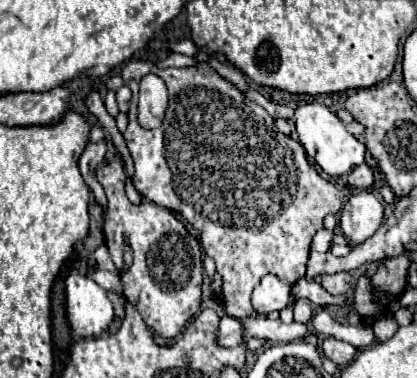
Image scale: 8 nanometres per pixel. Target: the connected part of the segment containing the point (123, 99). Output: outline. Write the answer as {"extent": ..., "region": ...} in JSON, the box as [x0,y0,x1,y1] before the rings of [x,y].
{"extent":[116,85,132,113],"region":[[[122,85],[122,87],[116,91],[116,101],[118,101],[118,107],[120,107],[120,111],[122,111],[122,113],[128,113],[130,97],[132,97],[132,93],[130,93],[128,85]]]}

